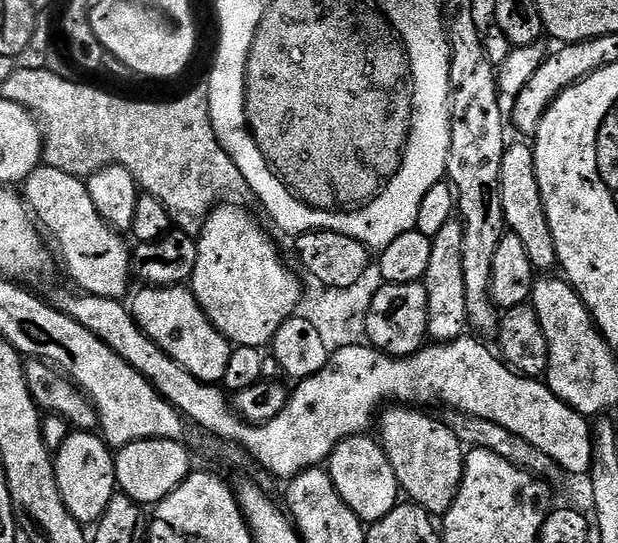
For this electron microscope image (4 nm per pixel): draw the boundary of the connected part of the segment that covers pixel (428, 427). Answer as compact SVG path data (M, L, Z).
M386 407L381 410L380 416L376 421L376 429L378 425L378 433L377 436L380 438L380 444L382 447L382 452L385 453L386 458L388 459L388 463L392 467L392 471L396 475L396 479L398 480L398 488L401 490L403 494L406 493L411 502L413 504L420 506L421 509L425 509L427 513L431 515L442 515L445 514L446 508L448 508L451 503L454 501L455 495L458 494L458 484L462 482L462 467L464 464L464 456L462 457L462 452L464 452L463 446L460 444L457 435L451 431L449 424L445 420L437 421L434 417L429 417L426 413L417 413L417 408L414 407Z

